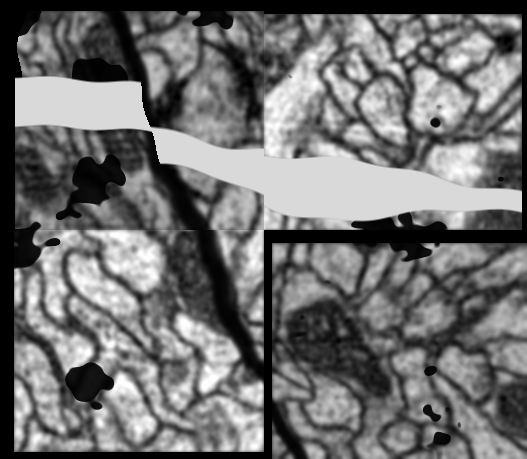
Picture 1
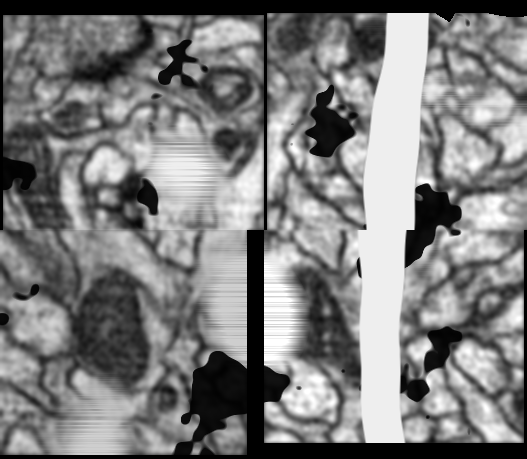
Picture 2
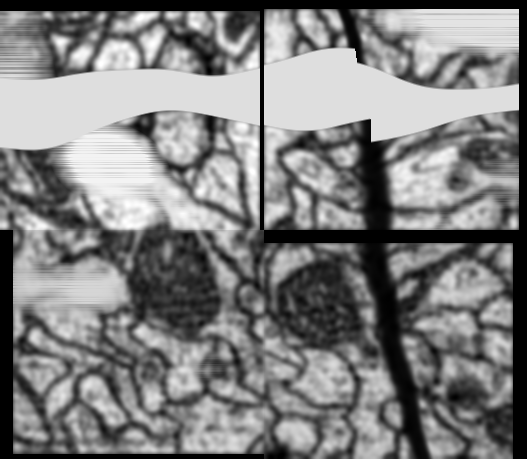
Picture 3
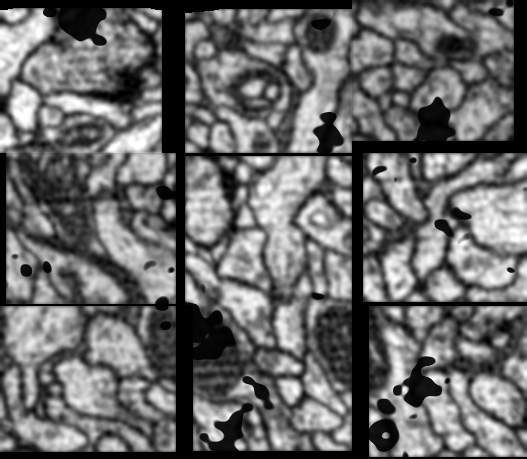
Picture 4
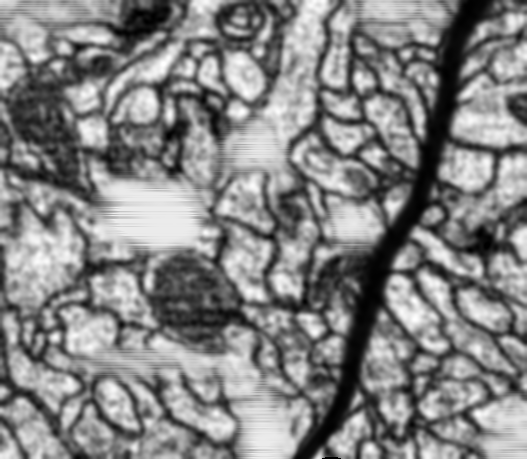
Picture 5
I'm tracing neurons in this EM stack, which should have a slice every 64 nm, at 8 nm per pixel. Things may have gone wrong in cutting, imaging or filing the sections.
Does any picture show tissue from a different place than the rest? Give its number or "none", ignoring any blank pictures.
none

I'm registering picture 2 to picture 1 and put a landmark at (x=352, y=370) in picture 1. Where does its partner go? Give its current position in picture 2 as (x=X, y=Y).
(x=332, y=356)

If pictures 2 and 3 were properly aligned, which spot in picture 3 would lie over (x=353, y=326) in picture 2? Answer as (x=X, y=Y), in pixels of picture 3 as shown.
(x=365, y=308)

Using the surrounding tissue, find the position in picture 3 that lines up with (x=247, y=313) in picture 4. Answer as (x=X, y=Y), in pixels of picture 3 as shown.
(x=229, y=242)

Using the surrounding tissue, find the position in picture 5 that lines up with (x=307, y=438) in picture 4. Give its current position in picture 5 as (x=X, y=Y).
(x=327, y=371)

